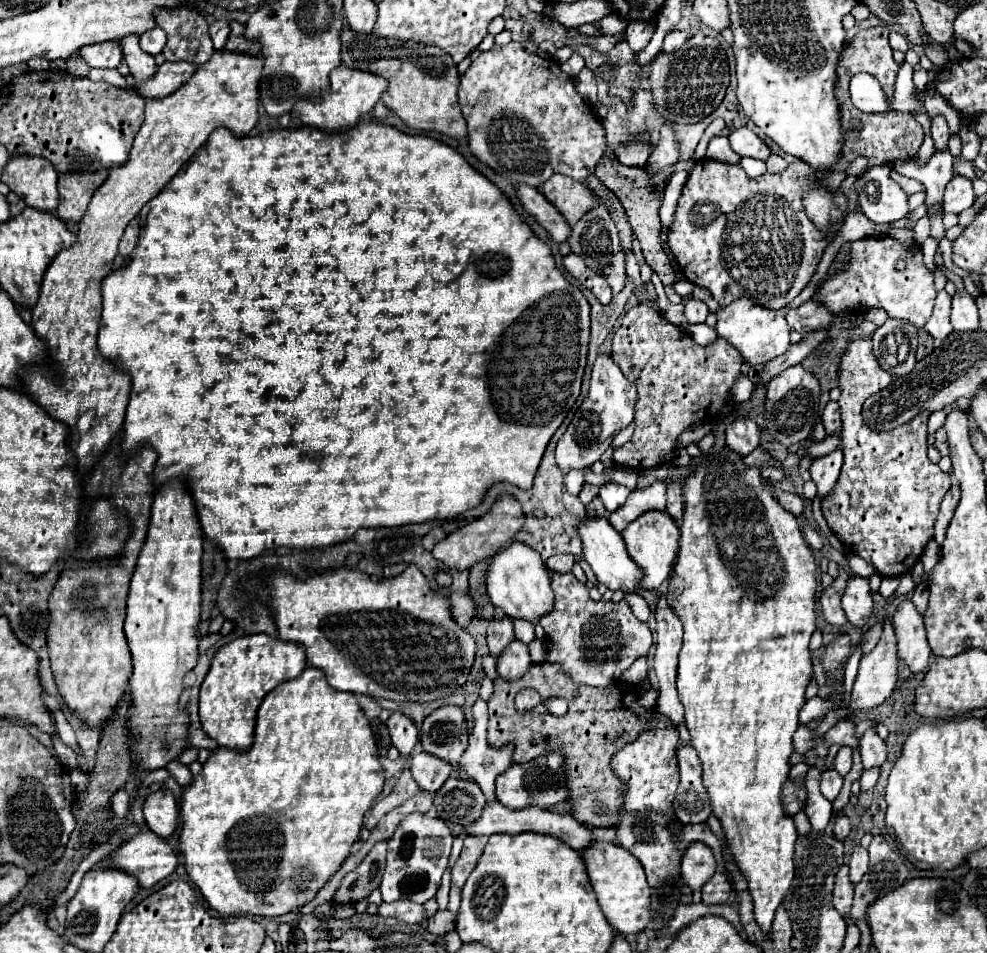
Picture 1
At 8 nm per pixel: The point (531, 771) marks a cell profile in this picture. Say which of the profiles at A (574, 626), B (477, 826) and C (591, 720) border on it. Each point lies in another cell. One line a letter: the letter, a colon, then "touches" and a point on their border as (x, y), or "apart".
A: apart
B: touches (521, 808)
C: touches (564, 765)

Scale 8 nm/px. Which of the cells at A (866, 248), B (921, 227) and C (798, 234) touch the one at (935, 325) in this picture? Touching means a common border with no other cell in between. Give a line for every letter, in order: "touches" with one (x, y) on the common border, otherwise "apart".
A: touches (932, 309)
B: apart
C: apart

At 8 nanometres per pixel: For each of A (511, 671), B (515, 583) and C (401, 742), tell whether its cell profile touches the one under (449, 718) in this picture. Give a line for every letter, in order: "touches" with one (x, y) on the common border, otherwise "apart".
A: apart
B: apart
C: touches (418, 737)

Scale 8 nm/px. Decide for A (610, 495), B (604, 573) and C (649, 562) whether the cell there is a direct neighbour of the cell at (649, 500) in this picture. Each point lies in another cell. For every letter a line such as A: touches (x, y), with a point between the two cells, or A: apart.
A: touches (622, 505)
B: touches (613, 525)
C: touches (642, 514)

